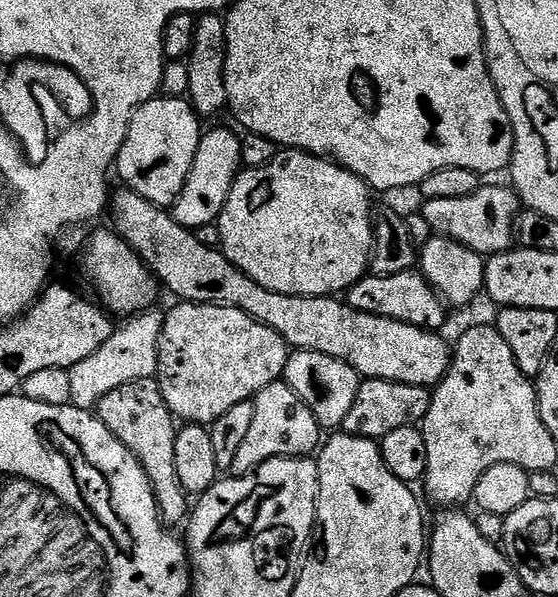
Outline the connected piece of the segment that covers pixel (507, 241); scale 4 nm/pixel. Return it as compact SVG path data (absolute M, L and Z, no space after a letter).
M480 185L469 196L457 200L426 200L422 203L423 219L429 224L432 235L440 238L452 238L462 246L468 246L473 252L484 256L502 254L512 249L515 237L513 224L519 215L521 203L512 187Z

